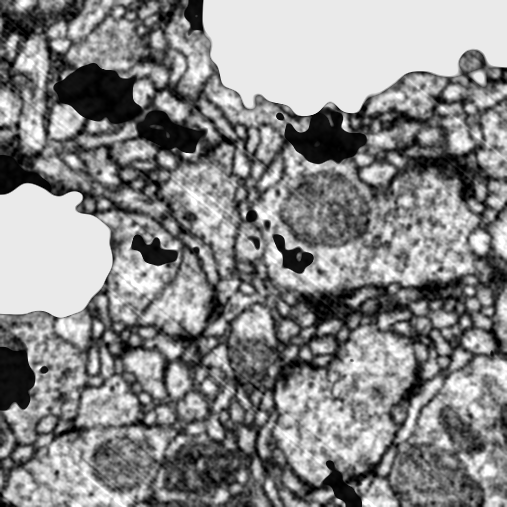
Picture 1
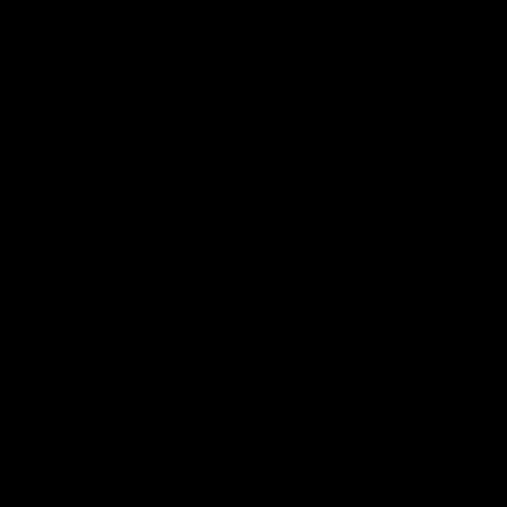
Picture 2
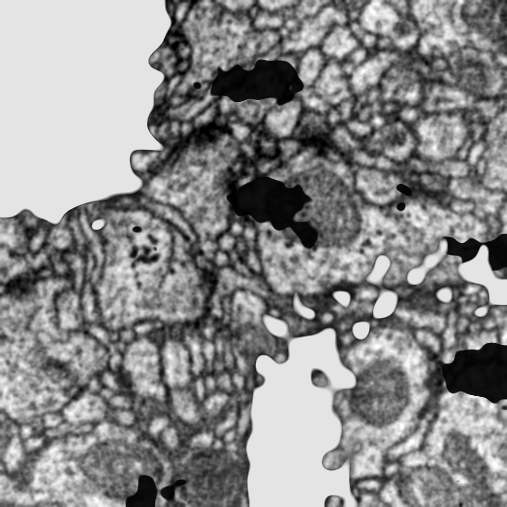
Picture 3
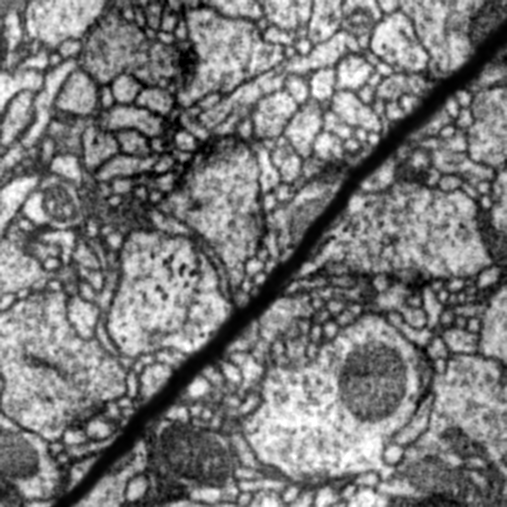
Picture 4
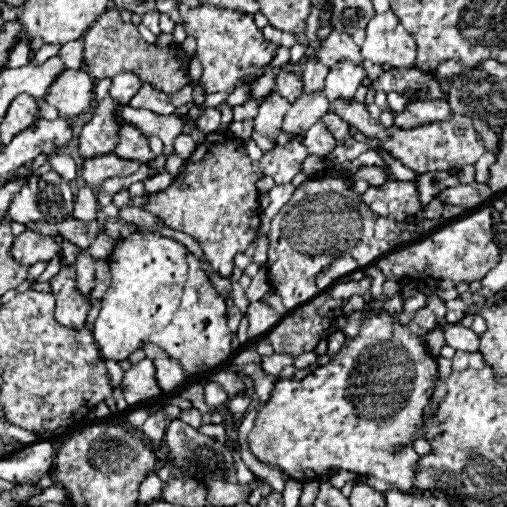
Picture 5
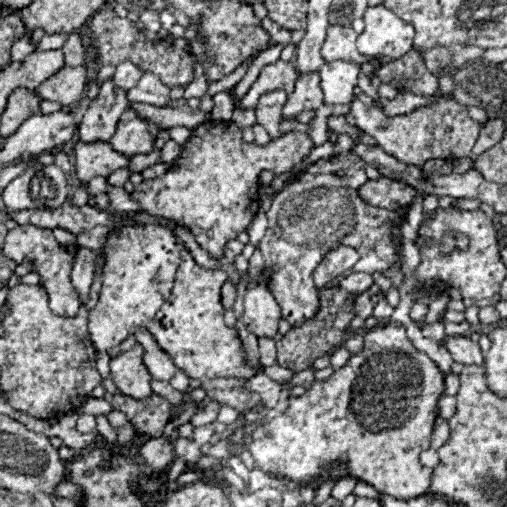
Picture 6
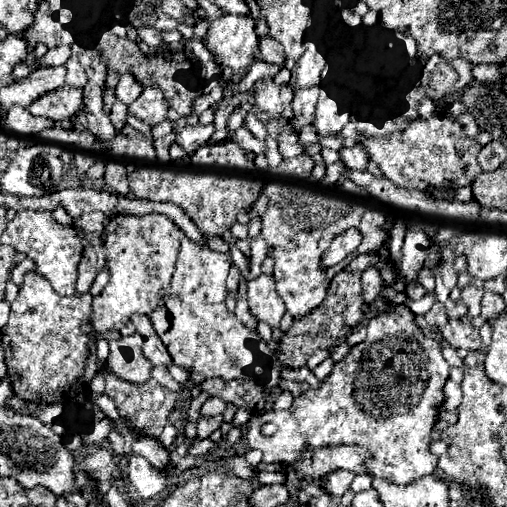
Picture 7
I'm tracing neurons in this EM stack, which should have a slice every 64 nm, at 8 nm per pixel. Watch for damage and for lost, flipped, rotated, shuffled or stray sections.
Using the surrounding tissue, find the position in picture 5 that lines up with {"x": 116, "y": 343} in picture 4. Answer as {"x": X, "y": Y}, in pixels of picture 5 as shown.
{"x": 106, "y": 340}

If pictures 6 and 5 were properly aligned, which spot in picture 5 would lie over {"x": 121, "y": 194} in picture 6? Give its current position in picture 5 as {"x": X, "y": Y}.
{"x": 126, "y": 206}

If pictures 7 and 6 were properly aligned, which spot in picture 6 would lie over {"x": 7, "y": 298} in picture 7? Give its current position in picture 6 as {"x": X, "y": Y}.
{"x": 4, "y": 318}

